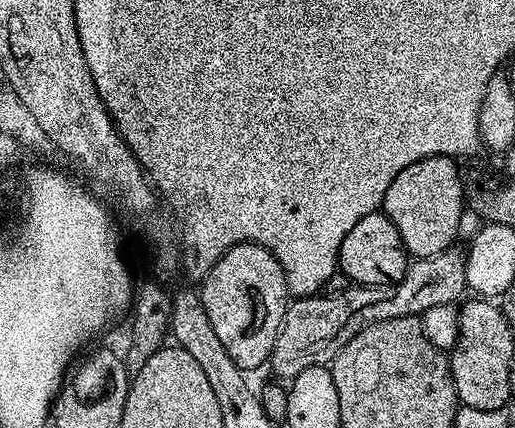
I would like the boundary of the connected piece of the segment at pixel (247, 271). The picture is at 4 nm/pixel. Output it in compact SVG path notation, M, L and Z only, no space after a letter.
M235 244L206 273L201 291L203 312L209 314L213 334L244 370L259 368L271 359L271 351L289 305L287 279L281 262L260 244Z

